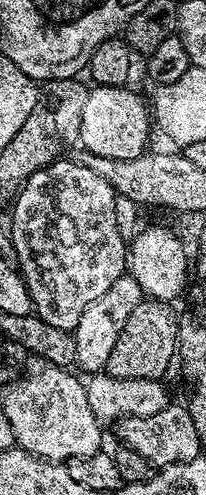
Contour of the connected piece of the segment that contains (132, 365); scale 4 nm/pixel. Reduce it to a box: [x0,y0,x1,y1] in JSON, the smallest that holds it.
[106,298,178,380]

